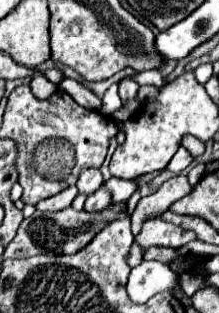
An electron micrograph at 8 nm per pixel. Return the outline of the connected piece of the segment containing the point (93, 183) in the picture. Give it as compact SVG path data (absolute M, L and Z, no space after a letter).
M83 169L81 175L79 175L79 179L77 179L79 193L85 193L85 195L91 195L101 185L103 185L103 177L101 177L99 169Z

